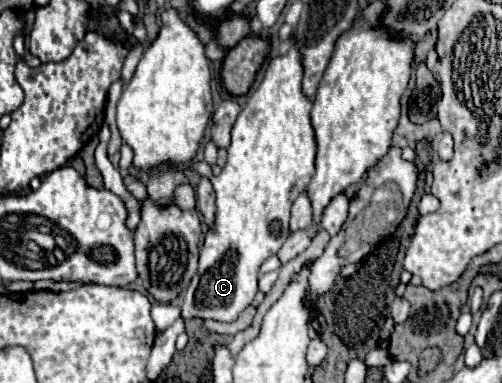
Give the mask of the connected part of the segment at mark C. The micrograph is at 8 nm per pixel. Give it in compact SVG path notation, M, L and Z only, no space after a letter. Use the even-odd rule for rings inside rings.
M293 40L285 56L279 56L269 62L261 86L255 90L247 106L237 116L237 122L231 130L231 146L227 148L229 152L227 164L219 176L211 178L217 194L215 224L209 226L205 234L205 242L201 246L199 256L199 270L193 276L181 304L181 316L185 320L189 320L189 316L207 316L219 322L235 322L237 316L253 302L259 290L257 278L261 264L269 256L277 254L287 236L291 234L289 230L291 206L299 196L299 192L307 188L311 176L315 174L315 154L317 154L315 132L311 128L309 118L311 100L301 92L301 78L303 78L301 56Z

